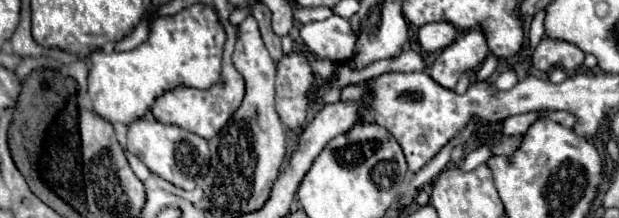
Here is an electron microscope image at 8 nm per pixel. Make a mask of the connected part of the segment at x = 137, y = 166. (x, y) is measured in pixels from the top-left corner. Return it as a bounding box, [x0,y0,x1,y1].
[126,151,150,179]

